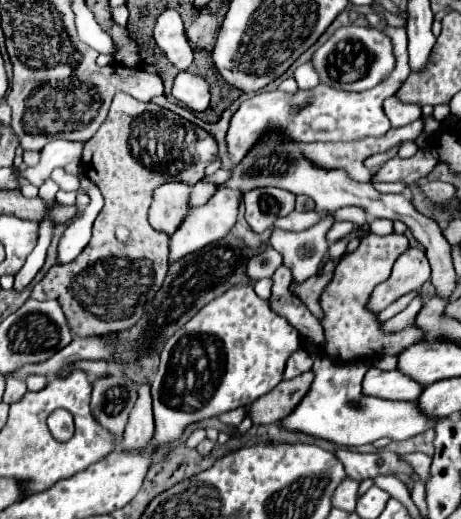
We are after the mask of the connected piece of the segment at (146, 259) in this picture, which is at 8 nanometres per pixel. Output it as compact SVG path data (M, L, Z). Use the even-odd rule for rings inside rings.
M119 92L119 94L113 98L113 104L111 104L111 110L109 110L107 120L103 122L103 126L99 128L99 132L85 144L85 150L83 150L83 156L81 156L81 172L83 172L89 180L93 180L93 182L101 188L101 194L105 196L105 206L103 206L103 210L99 212L95 224L93 224L91 242L85 246L85 250L83 250L73 262L61 264L61 266L53 266L51 272L45 274L45 278L39 282L39 294L37 294L37 298L39 298L39 300L53 300L53 298L59 300L61 306L63 306L63 310L65 310L69 328L71 328L71 332L73 332L75 336L83 336L83 338L87 338L87 336L101 336L101 334L109 334L109 332L127 330L129 326L137 324L137 320L145 314L147 306L153 302L157 290L161 290L163 280L165 280L165 274L167 274L167 252L169 252L167 248L169 248L170 238L165 232L153 230L151 224L147 222L147 210L149 210L149 204L151 204L151 194L153 194L155 186L161 186L161 184L165 184L165 182L187 182L187 184L199 182L199 180L205 176L205 166L207 166L209 162L213 162L215 158L217 158L217 142L215 142L215 138L213 138L211 134L207 134L203 128L199 128L197 124L193 124L193 122L181 118L179 114L175 114L175 112L171 112L171 110L165 110L165 108L161 108L161 106L157 106L157 104L151 104L151 102L149 102L149 104L137 102L135 98L131 98L131 96L123 94L123 92ZM119 228L125 228L129 236L127 236L127 238L119 238L119 236L117 236L117 230L119 230Z

